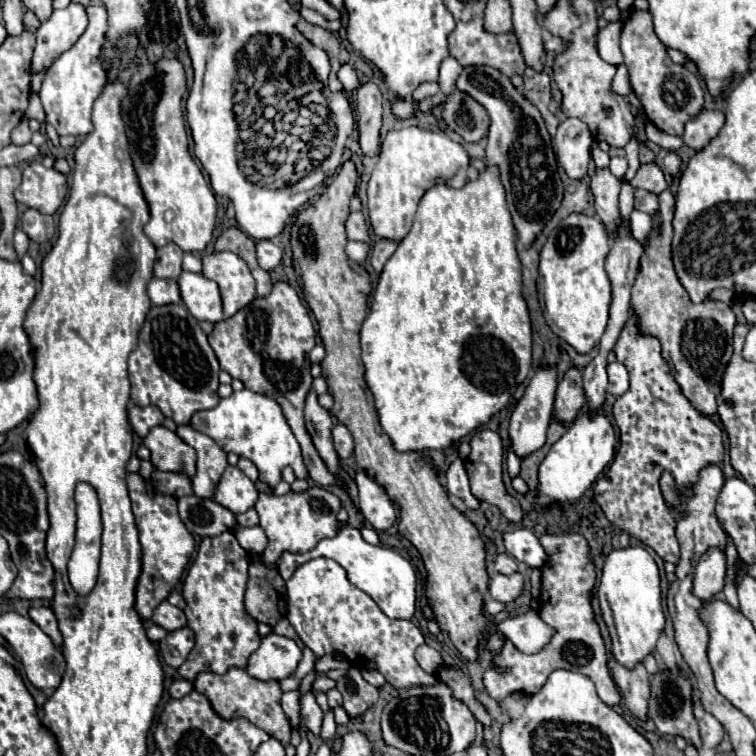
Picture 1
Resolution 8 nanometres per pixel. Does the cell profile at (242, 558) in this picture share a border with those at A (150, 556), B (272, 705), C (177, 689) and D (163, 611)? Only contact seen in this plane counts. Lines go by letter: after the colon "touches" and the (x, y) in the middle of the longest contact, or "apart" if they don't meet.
A: touches (190, 561)
B: touches (217, 673)
C: touches (186, 679)
D: touches (185, 616)

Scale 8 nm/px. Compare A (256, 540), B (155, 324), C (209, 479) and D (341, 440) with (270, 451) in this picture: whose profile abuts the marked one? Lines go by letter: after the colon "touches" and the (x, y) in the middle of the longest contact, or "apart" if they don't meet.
A: apart
B: touches (203, 410)
C: touches (209, 437)
D: apart

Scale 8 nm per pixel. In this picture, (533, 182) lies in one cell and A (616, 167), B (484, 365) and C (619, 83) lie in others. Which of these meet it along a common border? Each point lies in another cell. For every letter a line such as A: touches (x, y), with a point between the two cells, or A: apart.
A: apart
B: touches (506, 201)
C: apart

